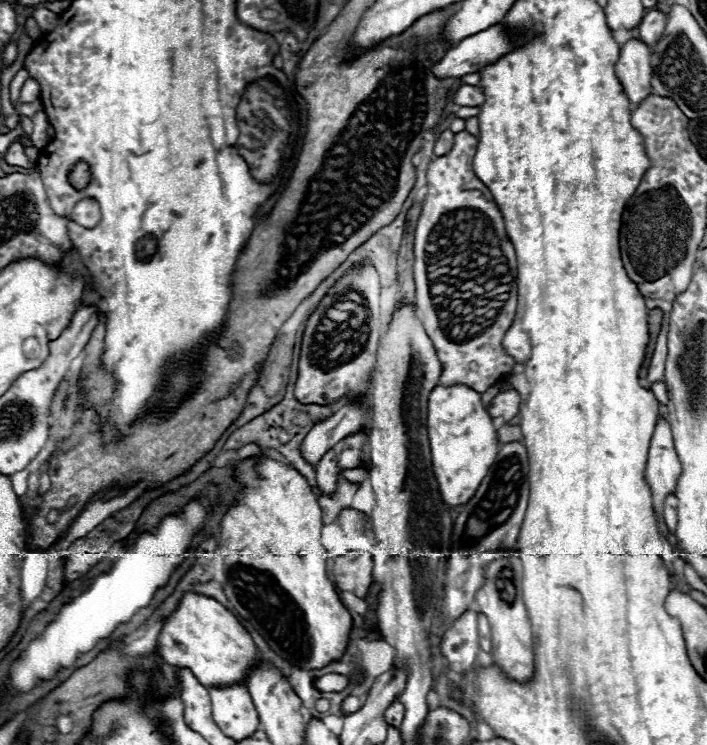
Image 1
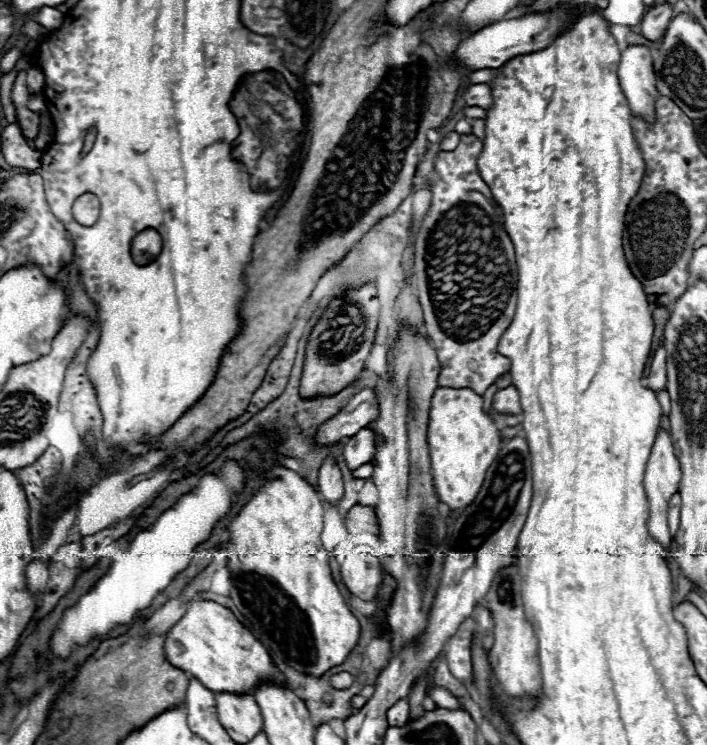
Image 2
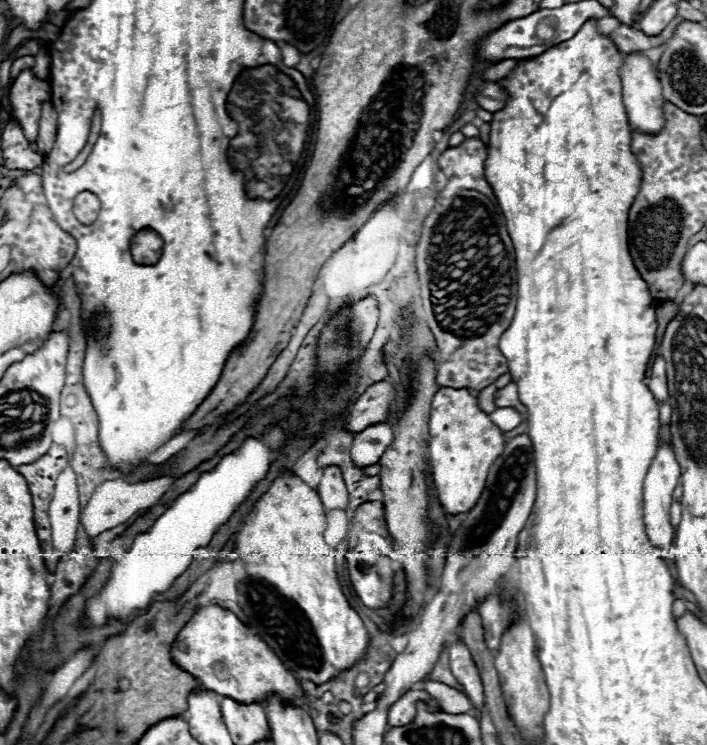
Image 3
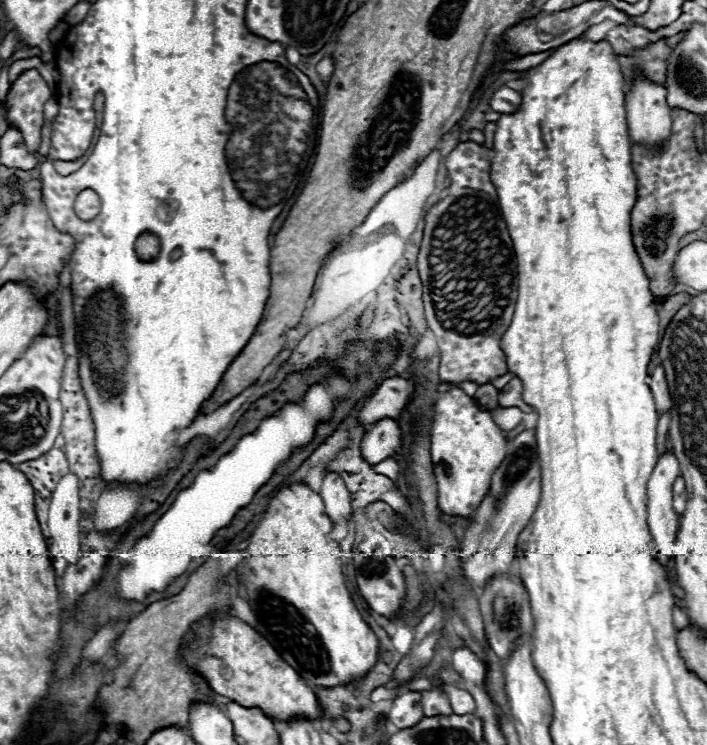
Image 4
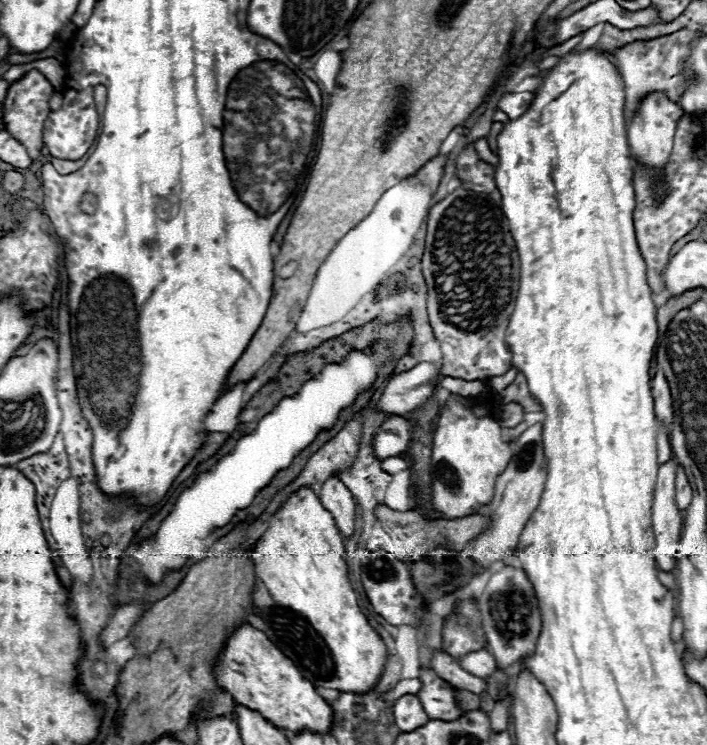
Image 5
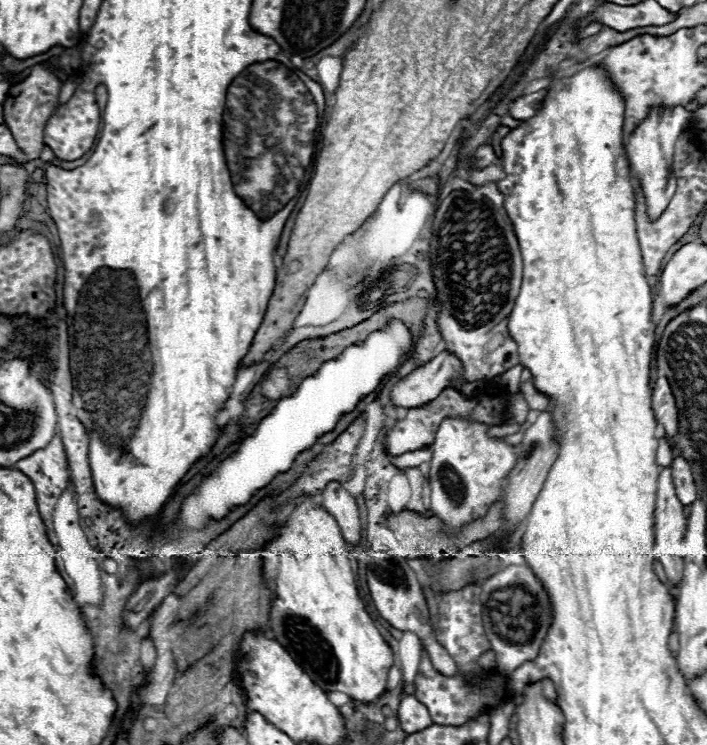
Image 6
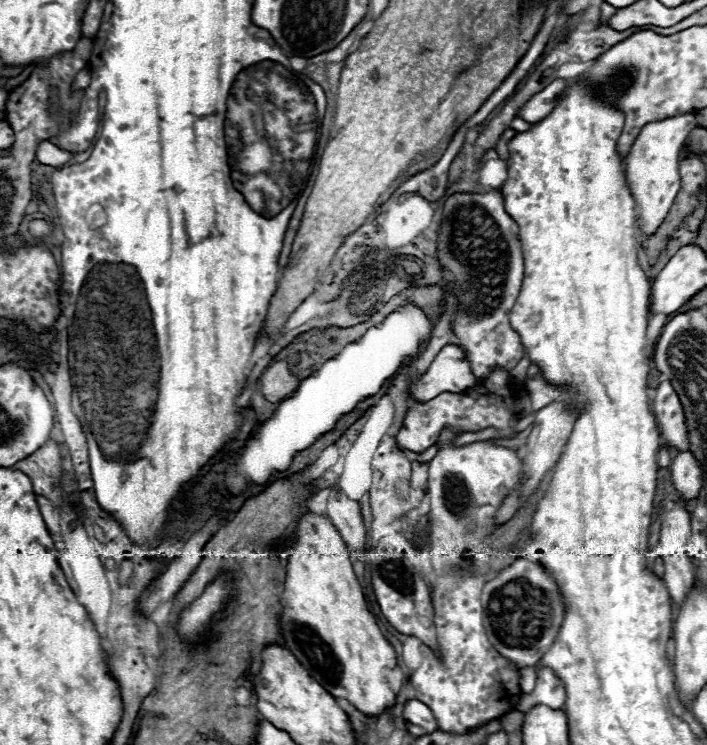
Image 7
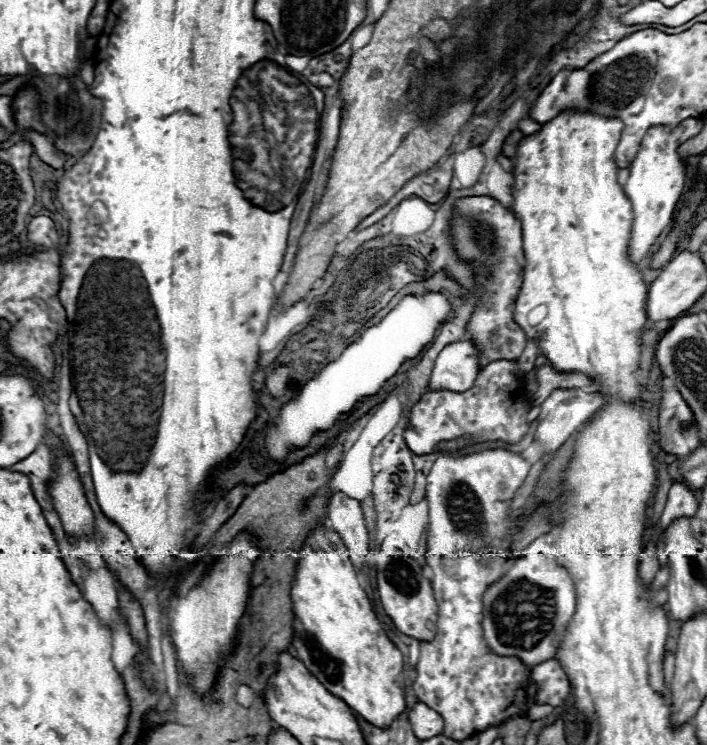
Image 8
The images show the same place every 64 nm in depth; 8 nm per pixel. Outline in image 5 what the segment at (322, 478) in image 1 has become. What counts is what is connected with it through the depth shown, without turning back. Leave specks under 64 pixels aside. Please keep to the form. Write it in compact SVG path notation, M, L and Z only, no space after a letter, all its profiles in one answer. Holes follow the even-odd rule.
M328 478L318 496L322 506L334 516L336 526L344 538L350 538L356 524L356 500L352 492L342 484L340 478Z

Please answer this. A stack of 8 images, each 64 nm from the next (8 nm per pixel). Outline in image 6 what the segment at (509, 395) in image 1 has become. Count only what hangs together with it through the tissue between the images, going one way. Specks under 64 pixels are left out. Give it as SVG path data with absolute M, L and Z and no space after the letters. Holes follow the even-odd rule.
M528 372L524 374L524 382L520 384L520 392L524 394L530 410L540 410L542 412L542 410L546 410L550 406L550 398L546 394L542 394L542 392L536 390L536 386L532 384Z

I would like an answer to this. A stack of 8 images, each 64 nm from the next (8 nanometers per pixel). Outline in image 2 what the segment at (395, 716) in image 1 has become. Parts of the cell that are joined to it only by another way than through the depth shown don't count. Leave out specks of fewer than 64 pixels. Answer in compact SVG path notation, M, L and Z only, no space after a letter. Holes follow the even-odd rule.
M402 698L388 710L388 724L404 726L408 720L410 720L410 702L408 702L408 698Z

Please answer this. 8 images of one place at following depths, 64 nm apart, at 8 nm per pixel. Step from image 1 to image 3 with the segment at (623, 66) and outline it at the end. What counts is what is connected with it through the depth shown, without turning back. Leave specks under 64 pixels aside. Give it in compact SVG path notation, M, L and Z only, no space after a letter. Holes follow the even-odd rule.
M634 52L626 56L626 62L620 70L620 78L622 78L622 94L624 94L624 106L628 112L628 120L632 130L640 130L644 134L658 134L664 124L664 98L662 98L662 86L658 80L656 70L652 68L652 62L642 54L642 52Z

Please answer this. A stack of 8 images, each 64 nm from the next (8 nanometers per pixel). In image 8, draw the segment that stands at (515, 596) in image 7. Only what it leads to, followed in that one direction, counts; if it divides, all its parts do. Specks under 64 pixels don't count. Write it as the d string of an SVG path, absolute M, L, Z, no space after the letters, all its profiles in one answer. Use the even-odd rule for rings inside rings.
M544 550L544 554L524 554L516 560L516 564L504 574L504 578L496 584L492 584L484 592L484 640L490 648L490 652L498 656L518 656L524 664L536 666L544 660L554 658L556 650L562 644L562 638L566 634L566 626L572 620L576 610L576 590L574 582L568 576L566 568L558 566L556 556L550 550Z

